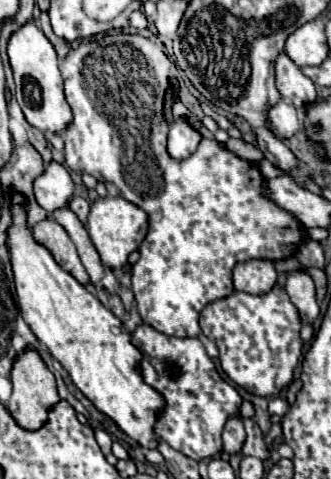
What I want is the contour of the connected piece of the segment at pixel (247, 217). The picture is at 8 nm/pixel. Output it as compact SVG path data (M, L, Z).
M105 34L97 40L91 40L91 42L83 42L79 44L75 50L71 50L63 60L59 60L59 68L61 68L61 76L65 80L65 98L73 110L73 120L69 122L67 130L61 134L63 140L65 140L65 162L71 170L79 172L79 174L91 174L95 176L99 182L103 182L107 186L107 192L109 196L121 196L125 200L129 200L131 204L139 206L141 210L147 212L147 218L149 218L149 230L147 230L147 236L143 238L141 246L139 246L139 262L133 264L131 268L131 282L133 282L133 294L135 294L135 300L137 300L137 310L139 310L139 316L145 324L149 324L151 328L155 328L157 332L163 332L167 336L179 336L179 338L187 338L187 336L193 336L193 338L199 338L207 350L207 354L215 360L217 358L217 346L207 338L203 336L201 328L199 328L199 312L213 300L219 300L219 298L225 298L233 292L233 282L231 282L231 270L237 262L245 262L245 260L251 260L251 258L261 258L261 260L281 260L281 258L287 258L295 252L295 248L301 244L301 238L303 238L303 230L299 226L299 222L295 220L293 214L277 208L269 198L263 196L263 176L257 168L257 164L249 164L247 160L241 160L239 156L235 156L233 152L225 150L225 148L219 148L215 140L207 140L203 138L197 152L191 154L189 158L185 160L175 160L169 156L167 152L167 122L163 118L163 96L165 96L165 90L169 86L169 58L161 52L161 48L149 40L149 38L143 38L139 34Z

